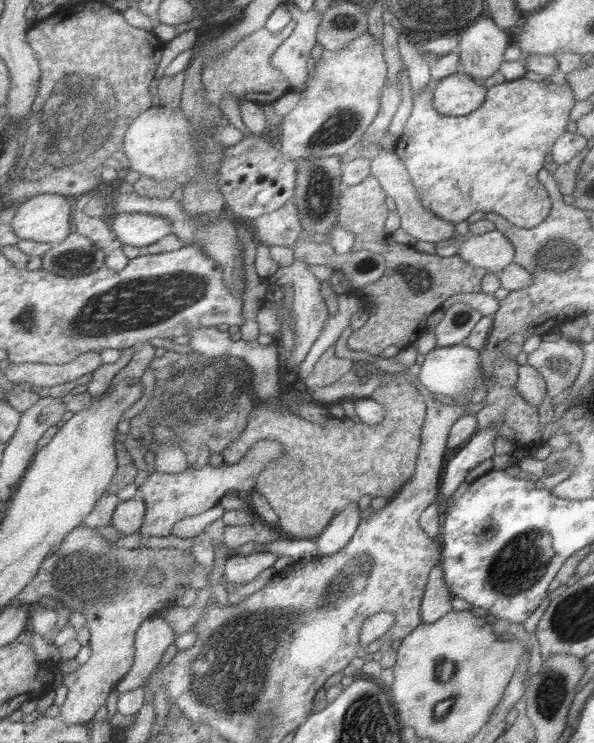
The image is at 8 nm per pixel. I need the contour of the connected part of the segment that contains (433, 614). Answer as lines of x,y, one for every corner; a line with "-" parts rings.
437,564
431,572
429,572
429,580
427,580
427,588
421,600
421,622
423,624
433,624
439,618
443,618
447,612
451,612
449,608
449,600
451,600
451,592
443,580
443,568

